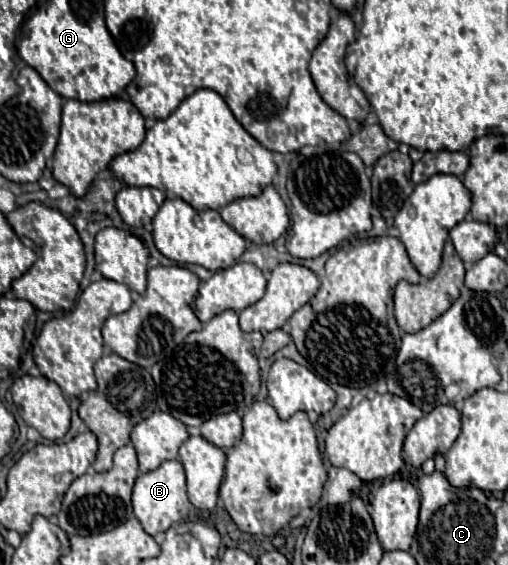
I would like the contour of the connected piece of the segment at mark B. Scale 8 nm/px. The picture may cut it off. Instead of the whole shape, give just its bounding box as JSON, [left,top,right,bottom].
[132,461,190,535]

